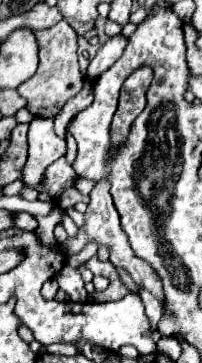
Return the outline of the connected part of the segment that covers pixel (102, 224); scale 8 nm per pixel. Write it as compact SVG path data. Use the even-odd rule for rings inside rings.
M98 181L94 191L92 191L92 201L88 203L88 213L84 213L84 225L78 227L78 235L76 237L68 237L62 247L67 255L70 257L79 253L85 245L88 245L90 241L98 243L98 247L108 247L110 249L110 261L116 265L116 267L124 267L130 277L144 289L148 289L160 303L162 303L162 309L166 309L166 301L164 301L164 289L162 289L162 281L160 277L154 273L152 265L148 265L144 259L136 257L132 253L132 247L128 245L128 235L124 233L122 225L120 225L120 215L112 203L112 197L110 197L110 185L108 181Z

